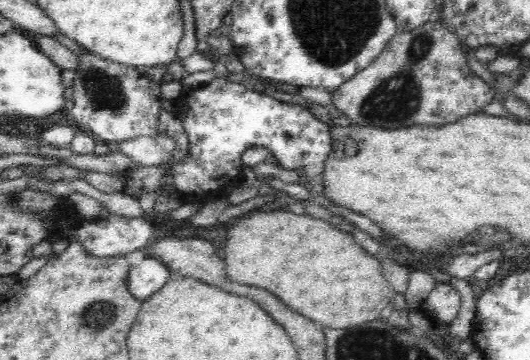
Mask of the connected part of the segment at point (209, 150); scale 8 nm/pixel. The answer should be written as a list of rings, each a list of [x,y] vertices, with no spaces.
[[[215,76],[215,81],[211,81],[205,89],[197,89],[195,93],[179,99],[179,109],[181,109],[183,127],[185,127],[189,147],[191,147],[191,153],[183,157],[185,161],[171,167],[173,185],[177,192],[181,193],[179,195],[181,203],[205,204],[221,196],[227,187],[235,186],[235,183],[241,179],[242,170],[245,167],[242,157],[248,147],[265,147],[270,151],[271,159],[289,171],[299,170],[309,165],[319,165],[326,161],[331,151],[330,127],[316,118],[309,108],[301,104],[276,100],[266,94],[249,90],[243,84],[223,81],[223,78],[219,76]]]

